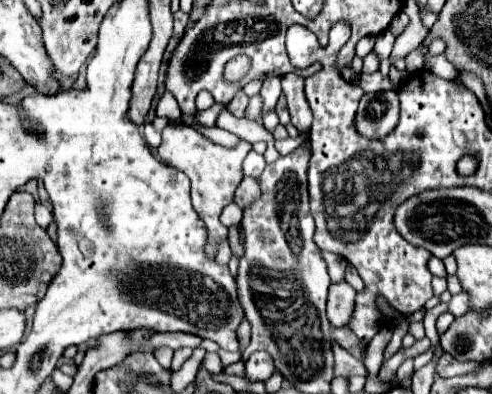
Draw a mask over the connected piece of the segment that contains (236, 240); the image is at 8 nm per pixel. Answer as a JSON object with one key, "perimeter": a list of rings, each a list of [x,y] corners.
{"perimeter":[[[231,225],[229,227],[229,245],[231,245],[231,251],[237,259],[243,257],[243,245],[245,245],[243,225]]]}

